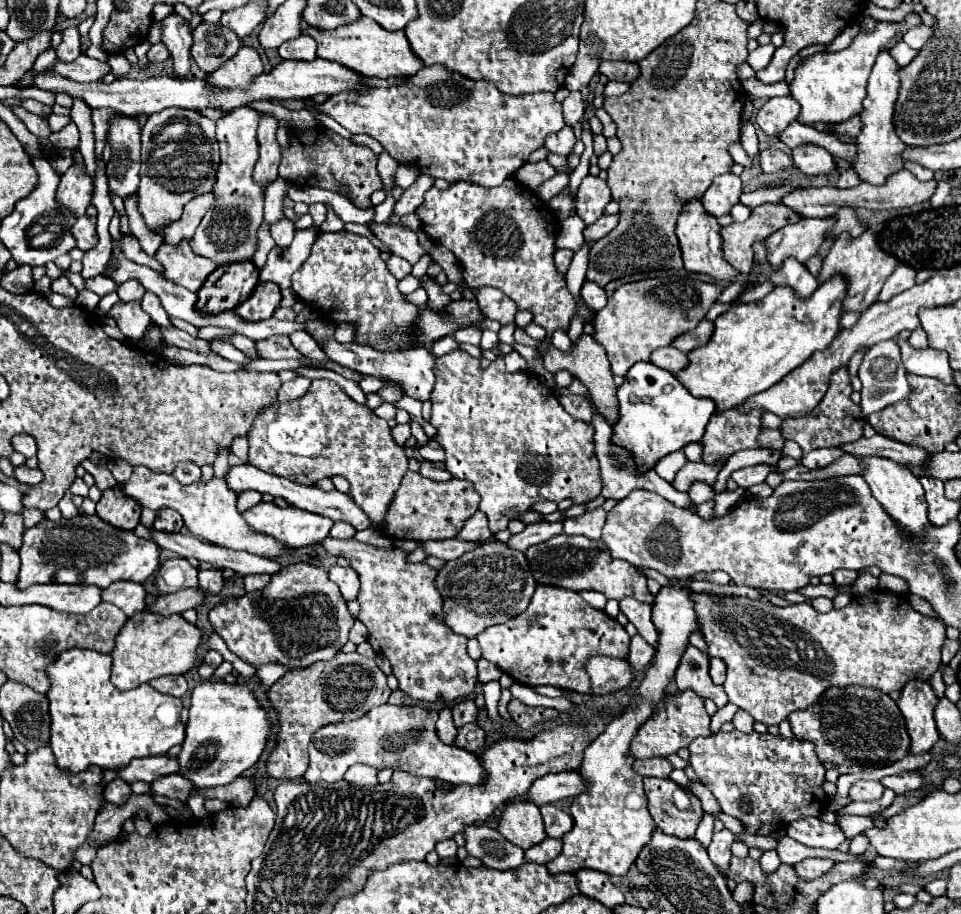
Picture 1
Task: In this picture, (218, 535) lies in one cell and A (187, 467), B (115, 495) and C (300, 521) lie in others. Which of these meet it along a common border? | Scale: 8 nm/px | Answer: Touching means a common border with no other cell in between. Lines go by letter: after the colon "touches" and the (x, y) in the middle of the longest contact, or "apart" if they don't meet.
A: touches (181, 482)
B: touches (130, 497)
C: touches (262, 533)

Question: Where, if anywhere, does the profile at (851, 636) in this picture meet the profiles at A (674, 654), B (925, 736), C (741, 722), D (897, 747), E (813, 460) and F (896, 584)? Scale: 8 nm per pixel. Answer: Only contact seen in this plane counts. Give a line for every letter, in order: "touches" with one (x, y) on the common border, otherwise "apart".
A: touches (695, 611)
B: touches (914, 678)
C: touches (748, 713)
D: touches (839, 687)
E: apart
F: touches (892, 591)

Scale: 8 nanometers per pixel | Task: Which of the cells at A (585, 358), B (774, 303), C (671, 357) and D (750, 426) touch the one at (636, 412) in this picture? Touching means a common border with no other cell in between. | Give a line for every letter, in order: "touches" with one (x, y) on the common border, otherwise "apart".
A: touches (618, 405)
B: touches (694, 395)
C: touches (661, 367)
D: touches (705, 427)

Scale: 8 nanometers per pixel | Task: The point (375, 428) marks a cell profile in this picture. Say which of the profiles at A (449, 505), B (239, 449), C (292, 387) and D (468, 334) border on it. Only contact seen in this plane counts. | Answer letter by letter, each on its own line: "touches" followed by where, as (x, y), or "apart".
A: touches (392, 499)
B: touches (248, 449)
C: touches (296, 399)
D: apart

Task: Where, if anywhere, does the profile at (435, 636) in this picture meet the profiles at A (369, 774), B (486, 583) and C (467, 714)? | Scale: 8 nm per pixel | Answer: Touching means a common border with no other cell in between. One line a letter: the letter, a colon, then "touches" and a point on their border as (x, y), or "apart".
A: apart
B: touches (442, 610)
C: touches (462, 698)

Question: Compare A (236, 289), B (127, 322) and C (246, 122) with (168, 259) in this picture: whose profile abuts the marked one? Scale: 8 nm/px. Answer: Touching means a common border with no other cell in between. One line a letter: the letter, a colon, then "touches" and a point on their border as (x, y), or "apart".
A: touches (207, 278)
B: apart
C: touches (202, 255)

